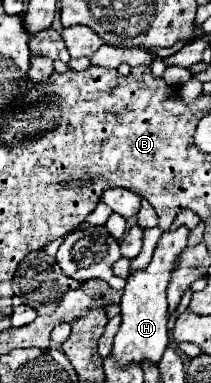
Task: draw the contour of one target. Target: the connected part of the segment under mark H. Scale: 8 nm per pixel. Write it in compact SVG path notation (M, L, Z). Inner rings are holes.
M179 227L177 231L167 231L161 235L159 243L155 245L155 253L147 269L135 271L127 279L127 287L121 299L121 329L115 335L111 357L117 361L119 367L129 363L141 365L143 361L157 365L167 349L169 333L167 333L167 297L165 289L173 275L173 267L177 265L177 255L187 245L187 227Z

